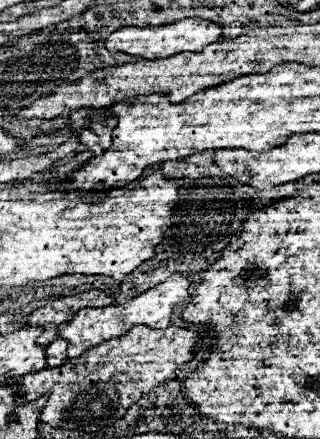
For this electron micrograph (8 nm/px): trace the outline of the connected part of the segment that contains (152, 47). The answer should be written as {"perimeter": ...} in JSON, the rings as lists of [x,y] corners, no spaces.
{"perimeter":[[[187,17],[187,19],[175,21],[169,25],[159,25],[159,27],[123,27],[119,31],[111,33],[109,39],[105,41],[105,45],[109,51],[121,51],[121,53],[143,57],[143,59],[165,59],[165,57],[171,57],[181,51],[203,51],[203,47],[207,47],[219,39],[223,39],[221,25],[199,19],[199,17]]]}

